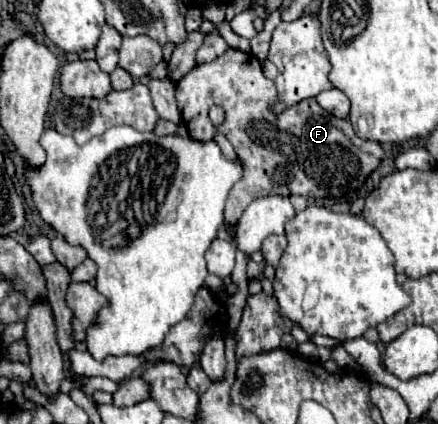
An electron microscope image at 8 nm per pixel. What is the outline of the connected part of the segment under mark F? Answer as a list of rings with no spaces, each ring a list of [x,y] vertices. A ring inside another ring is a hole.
[[[228,49],[218,59],[196,65],[176,83],[176,99],[192,139],[210,141],[220,131],[244,161],[242,185],[232,187],[224,211],[230,225],[236,225],[244,209],[258,197],[302,195],[306,199],[348,199],[384,159],[380,143],[356,137],[352,129],[344,129],[344,119],[332,117],[314,99],[304,99],[284,109],[278,119],[270,111],[278,101],[274,81],[264,77],[262,65],[252,53]],[[212,105],[224,109],[224,123],[220,127],[214,127],[208,117]]]

